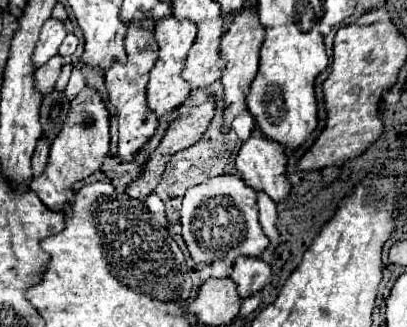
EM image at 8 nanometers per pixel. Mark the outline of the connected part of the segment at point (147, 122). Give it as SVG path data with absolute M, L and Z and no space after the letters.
M131 23L127 27L127 37L125 37L125 49L127 49L127 63L113 63L113 67L105 73L105 85L109 91L109 101L117 111L117 121L119 121L119 149L117 155L121 161L129 163L135 159L135 153L149 143L149 139L157 131L157 119L147 111L147 83L149 83L149 71L157 61L157 43L153 39L153 23L143 23L135 25Z

